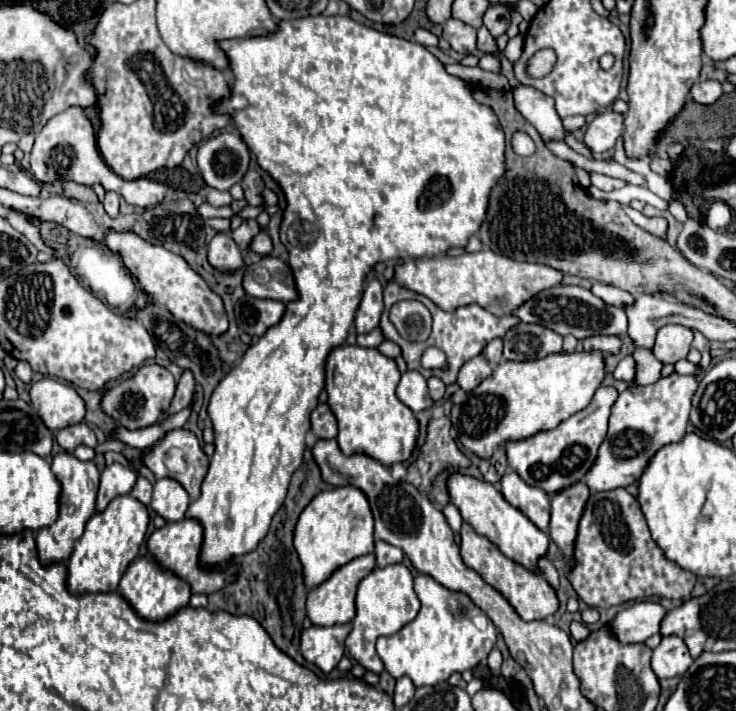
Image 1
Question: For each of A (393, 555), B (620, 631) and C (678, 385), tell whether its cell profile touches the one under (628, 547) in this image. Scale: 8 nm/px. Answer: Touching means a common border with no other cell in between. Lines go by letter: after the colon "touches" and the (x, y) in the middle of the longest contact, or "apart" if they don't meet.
A: apart
B: touches (641, 600)
C: touches (608, 490)

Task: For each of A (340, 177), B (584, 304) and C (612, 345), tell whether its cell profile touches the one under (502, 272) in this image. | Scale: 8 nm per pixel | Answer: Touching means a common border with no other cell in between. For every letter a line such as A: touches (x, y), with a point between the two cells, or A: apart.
A: touches (425, 256)
B: touches (537, 293)
C: apart

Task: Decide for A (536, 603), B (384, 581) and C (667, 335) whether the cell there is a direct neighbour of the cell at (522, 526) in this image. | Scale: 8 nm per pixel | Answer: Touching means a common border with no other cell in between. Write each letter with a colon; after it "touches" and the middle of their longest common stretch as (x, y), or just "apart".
A: touches (498, 548)
B: apart
C: apart

